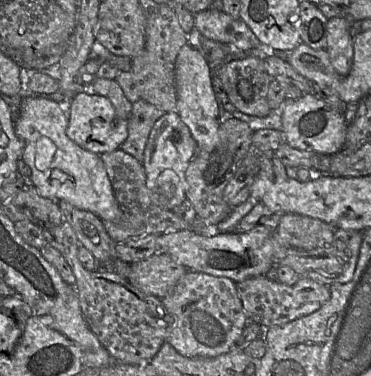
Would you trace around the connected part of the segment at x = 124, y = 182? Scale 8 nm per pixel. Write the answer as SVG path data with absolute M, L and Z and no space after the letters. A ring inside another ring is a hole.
M117 149L112 152L101 154L100 157L104 163L105 169L112 185L114 196L121 210L120 220L102 220L107 233L116 243L136 240L147 235L161 235L167 232L174 232L186 229L208 231L205 229L201 229L200 226L190 225L181 217L179 217L174 211L163 208L157 200L157 196L151 190L149 190L146 185L146 173L143 164L135 159L133 156L122 151L121 149Z

